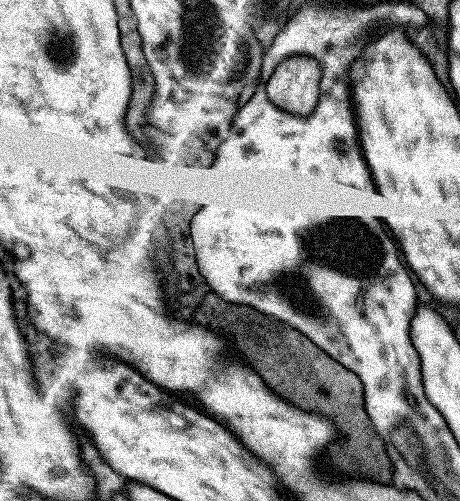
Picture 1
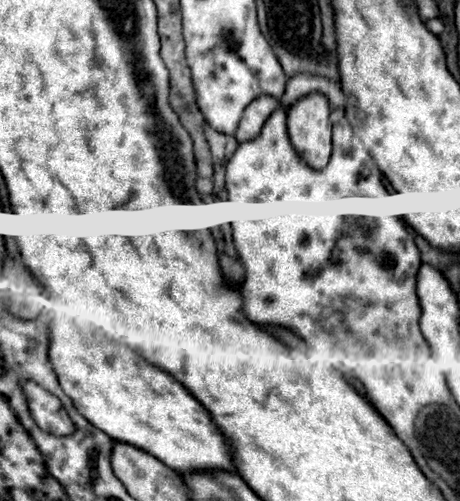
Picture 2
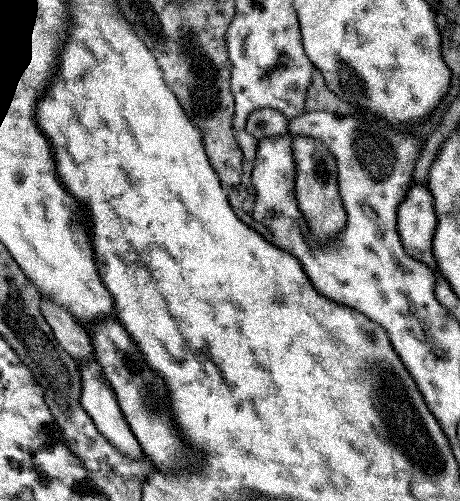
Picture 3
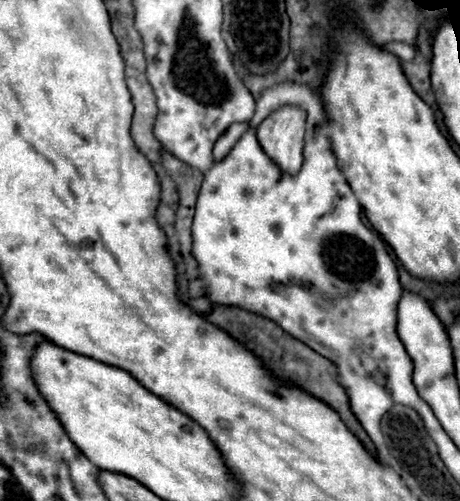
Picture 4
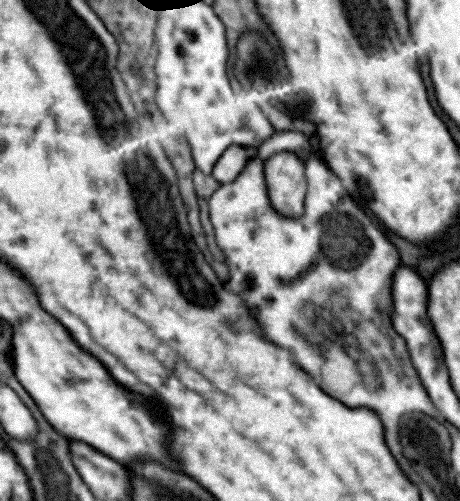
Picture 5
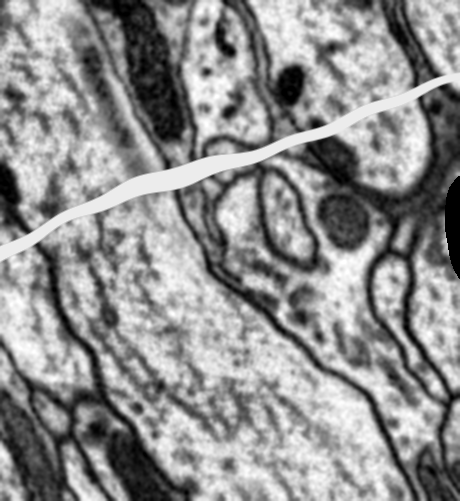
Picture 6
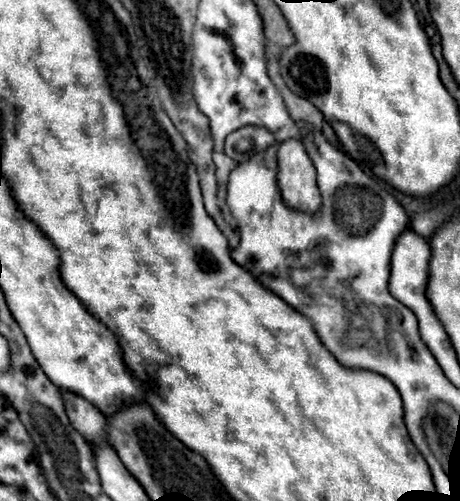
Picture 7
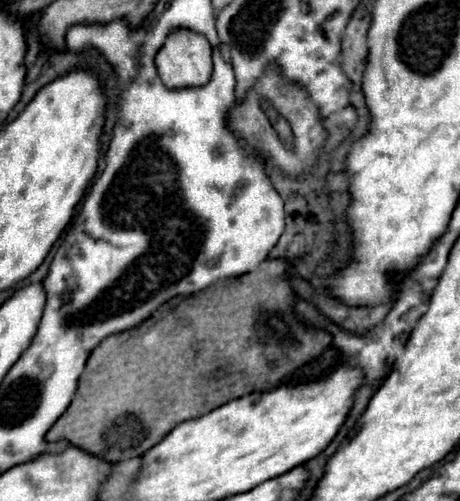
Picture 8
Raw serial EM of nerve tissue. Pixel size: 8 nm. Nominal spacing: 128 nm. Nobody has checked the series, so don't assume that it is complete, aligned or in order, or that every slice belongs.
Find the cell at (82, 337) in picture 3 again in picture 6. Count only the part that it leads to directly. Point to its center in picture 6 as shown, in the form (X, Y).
(59, 423)

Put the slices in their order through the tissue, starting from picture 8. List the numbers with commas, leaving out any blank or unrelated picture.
8, 1, 4, 2, 5, 7, 6, 3

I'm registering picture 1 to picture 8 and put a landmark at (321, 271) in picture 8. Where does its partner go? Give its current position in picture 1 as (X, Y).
(145, 300)

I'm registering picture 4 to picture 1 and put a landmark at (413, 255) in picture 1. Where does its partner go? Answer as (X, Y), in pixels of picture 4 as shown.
(405, 264)

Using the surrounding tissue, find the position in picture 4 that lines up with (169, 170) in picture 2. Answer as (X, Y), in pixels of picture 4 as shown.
(142, 201)

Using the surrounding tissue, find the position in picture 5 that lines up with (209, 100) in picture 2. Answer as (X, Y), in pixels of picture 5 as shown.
(186, 139)

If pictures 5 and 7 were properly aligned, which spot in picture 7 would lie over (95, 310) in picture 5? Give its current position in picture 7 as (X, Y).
(104, 285)

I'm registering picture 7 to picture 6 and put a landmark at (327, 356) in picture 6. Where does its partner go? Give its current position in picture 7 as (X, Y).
(345, 330)

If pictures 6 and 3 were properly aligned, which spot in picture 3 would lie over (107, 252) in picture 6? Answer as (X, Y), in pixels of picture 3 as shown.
(137, 206)

